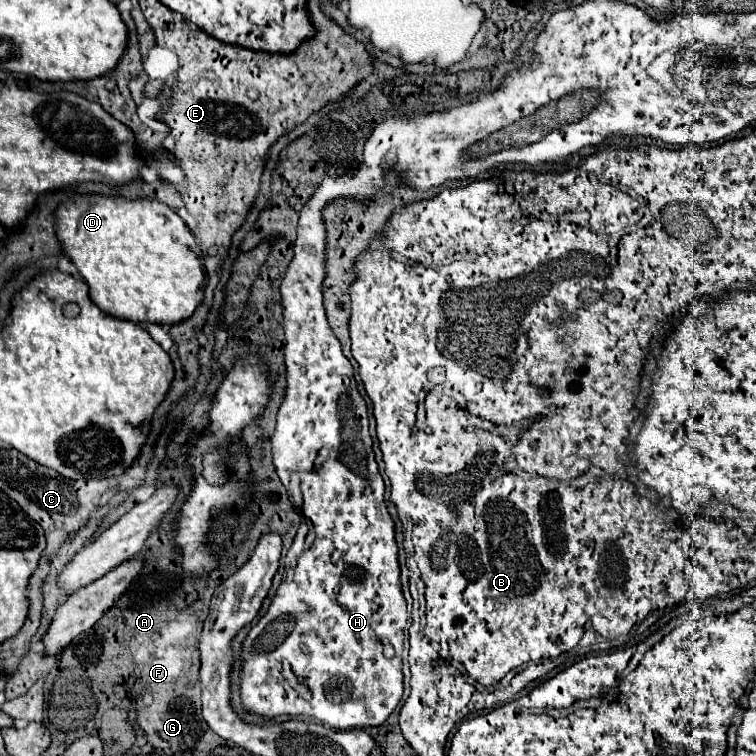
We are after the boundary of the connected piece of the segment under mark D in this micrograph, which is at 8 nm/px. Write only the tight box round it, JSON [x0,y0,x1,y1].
[56,195,202,325]

